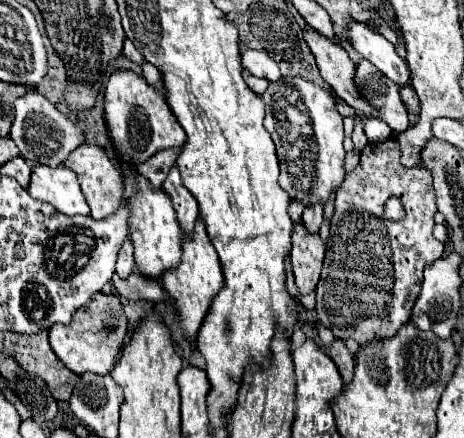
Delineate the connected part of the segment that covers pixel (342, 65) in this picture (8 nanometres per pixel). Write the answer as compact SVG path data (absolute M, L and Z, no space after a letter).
M308 26L304 30L304 38L316 58L320 76L332 86L336 96L344 100L348 106L352 106L358 114L378 118L378 108L374 108L368 100L364 100L354 84L356 64L350 60L346 50L342 46L336 46L332 40L320 36L318 32L312 32Z

